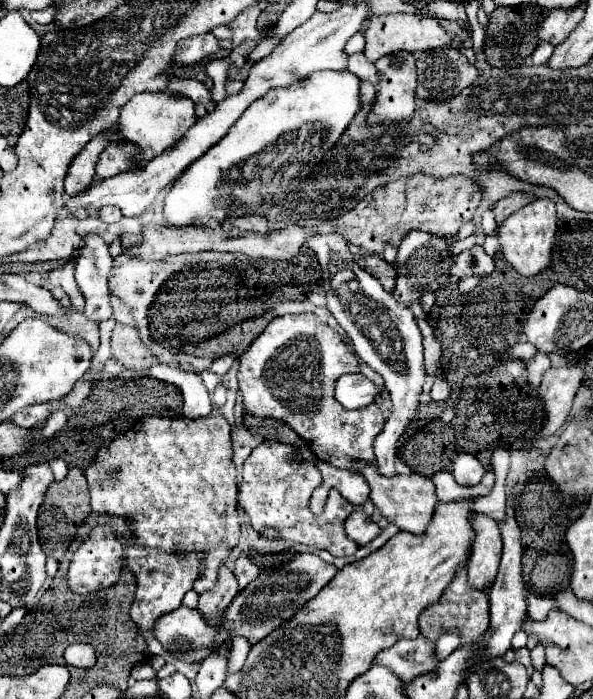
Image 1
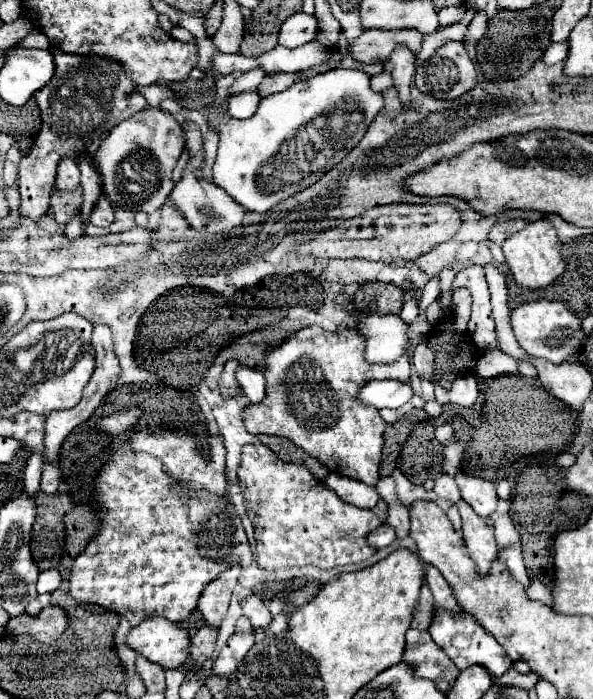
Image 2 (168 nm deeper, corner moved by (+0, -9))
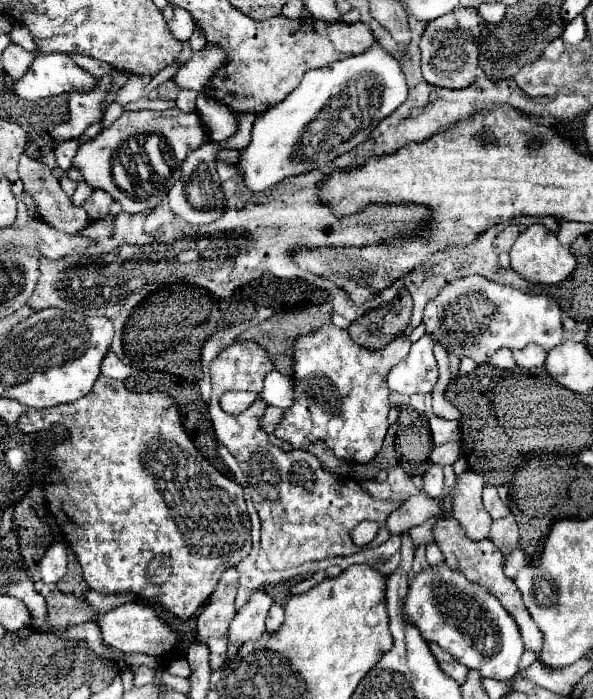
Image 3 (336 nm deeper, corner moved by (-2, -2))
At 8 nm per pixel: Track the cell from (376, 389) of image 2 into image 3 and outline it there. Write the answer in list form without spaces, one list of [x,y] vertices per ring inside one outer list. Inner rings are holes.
[[[432,335],[420,337],[412,345],[410,355],[388,371],[386,375],[388,389],[402,395],[430,393],[434,383],[438,381],[438,367],[432,355],[432,347],[434,347]]]

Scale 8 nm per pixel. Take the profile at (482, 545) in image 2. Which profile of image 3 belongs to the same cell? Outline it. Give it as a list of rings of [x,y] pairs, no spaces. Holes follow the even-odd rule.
[[[466,471],[454,487],[452,515],[460,521],[466,535],[474,541],[486,539],[492,525],[488,511],[482,507],[482,499],[480,499],[482,489],[484,489],[484,479],[474,471]]]

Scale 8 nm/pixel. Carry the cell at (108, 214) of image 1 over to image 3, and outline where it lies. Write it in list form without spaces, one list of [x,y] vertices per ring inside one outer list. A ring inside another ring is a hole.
[[[94,189],[94,193],[84,201],[82,207],[86,209],[88,217],[90,217],[92,221],[96,221],[96,219],[104,219],[104,217],[108,215],[112,203],[114,203],[114,199],[112,199],[110,193],[106,193],[106,191],[102,191],[102,189]]]

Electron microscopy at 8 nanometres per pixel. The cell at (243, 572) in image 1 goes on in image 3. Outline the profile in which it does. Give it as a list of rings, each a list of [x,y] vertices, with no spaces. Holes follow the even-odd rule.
[[[274,603],[268,611],[268,617],[266,617],[266,629],[268,631],[276,631],[280,625],[282,625],[282,619],[284,619],[284,607]]]

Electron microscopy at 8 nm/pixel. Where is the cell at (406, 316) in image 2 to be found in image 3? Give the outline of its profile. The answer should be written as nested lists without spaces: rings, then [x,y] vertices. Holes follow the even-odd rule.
[[[328,323],[310,335],[302,335],[294,345],[294,403],[292,407],[284,409],[282,421],[276,425],[274,435],[278,439],[288,441],[296,449],[308,449],[316,441],[324,441],[338,459],[368,463],[380,449],[384,435],[388,431],[388,387],[384,383],[386,373],[390,367],[398,365],[398,361],[406,359],[410,351],[410,337],[406,333],[394,337],[382,349],[366,349],[350,339],[350,333],[342,327]]]

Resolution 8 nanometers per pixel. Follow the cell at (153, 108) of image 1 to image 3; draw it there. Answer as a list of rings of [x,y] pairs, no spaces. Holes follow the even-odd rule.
[[[180,109],[124,111],[114,125],[102,129],[94,141],[78,149],[74,167],[82,171],[90,187],[110,193],[126,213],[140,213],[162,203],[170,187],[180,179],[180,165],[186,155],[206,141],[208,135],[198,113],[182,113]],[[152,137],[158,137],[158,149],[146,149]]]

